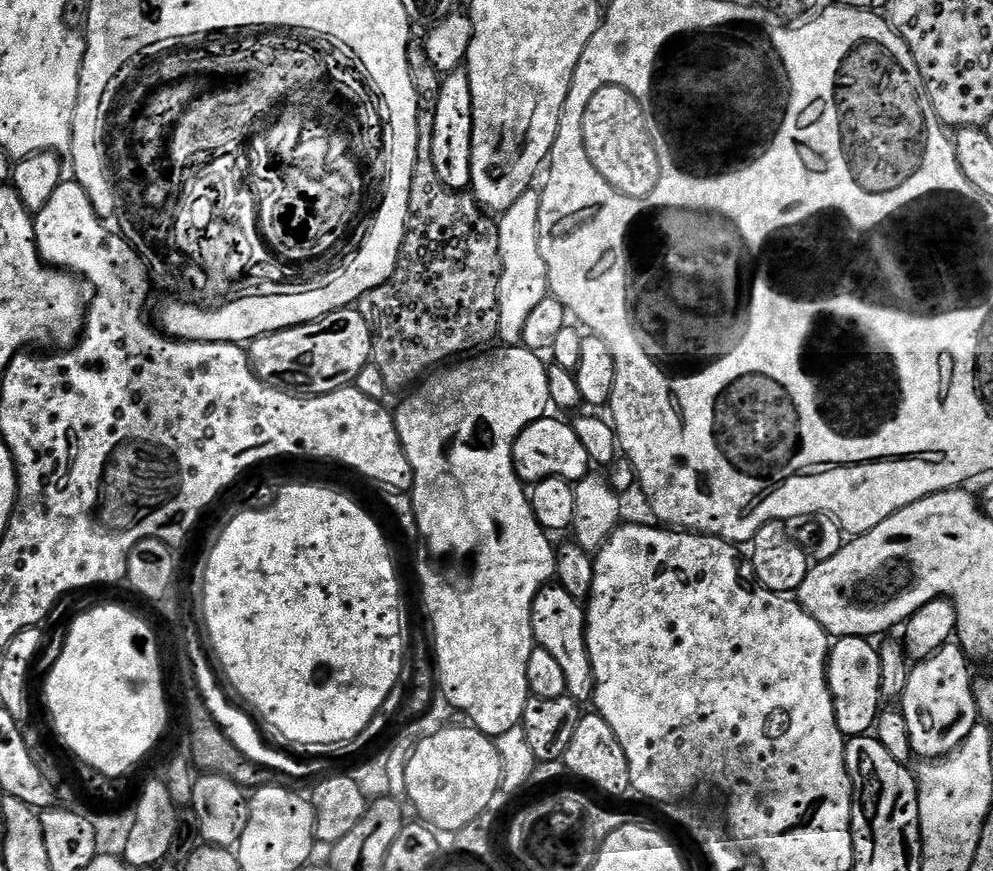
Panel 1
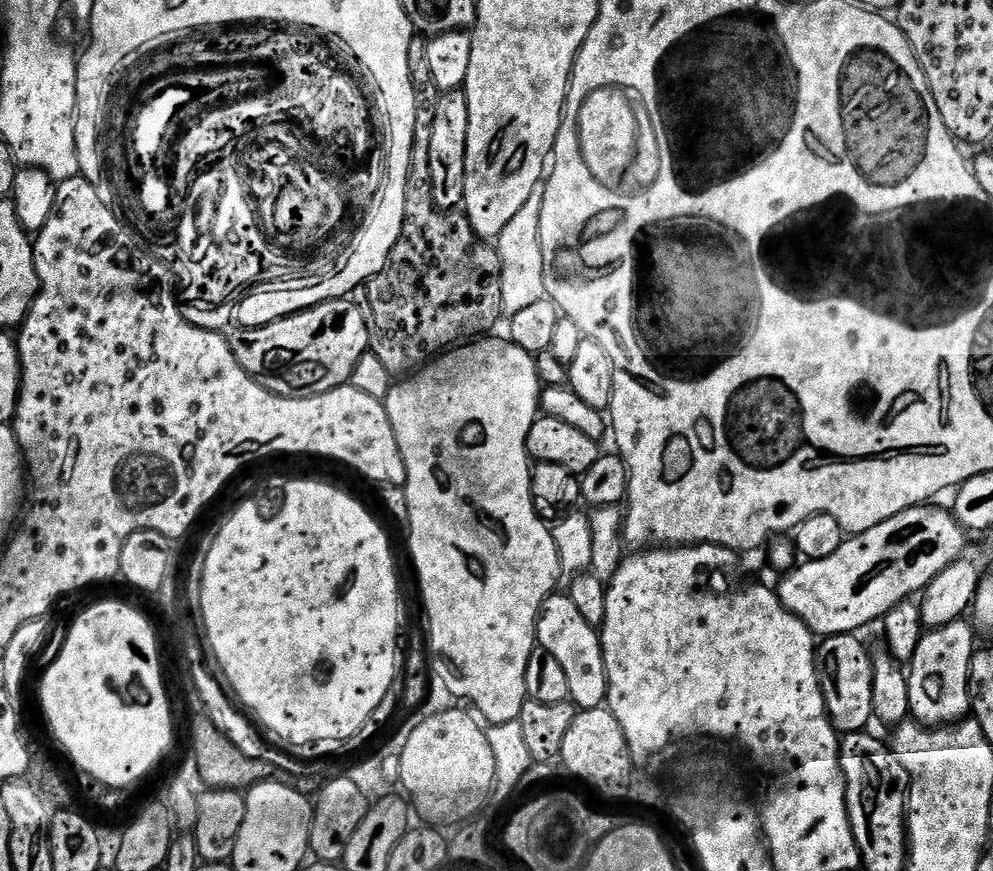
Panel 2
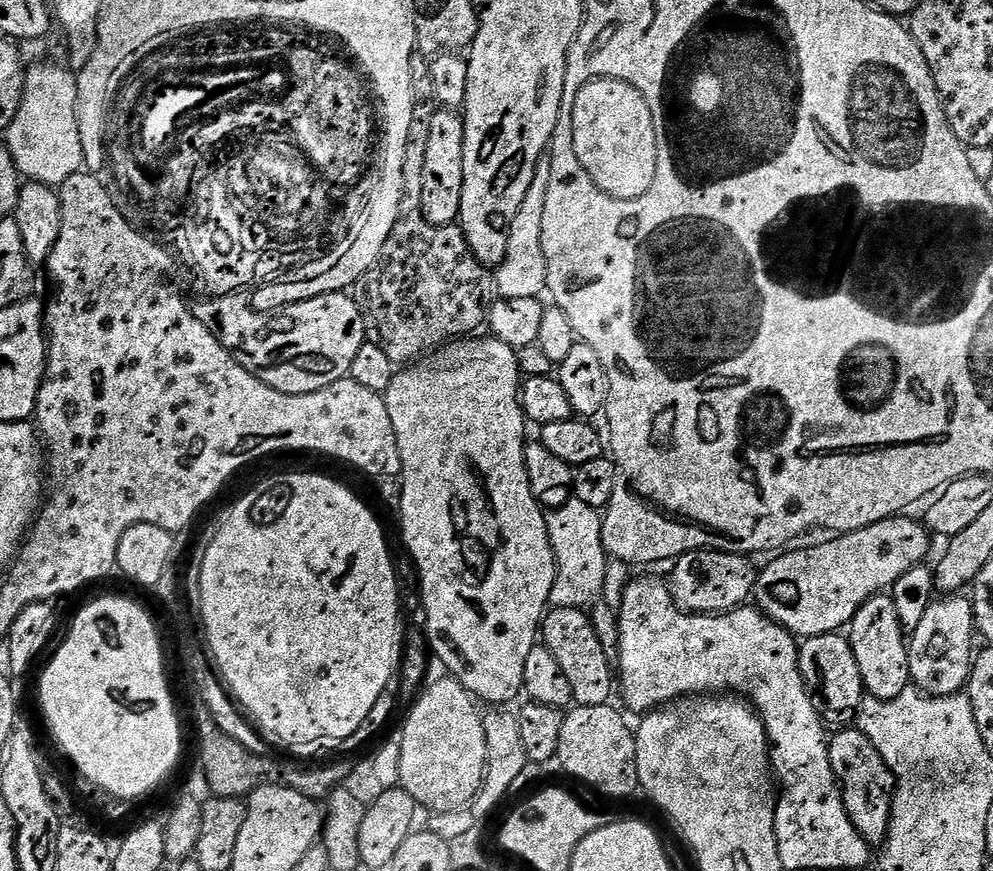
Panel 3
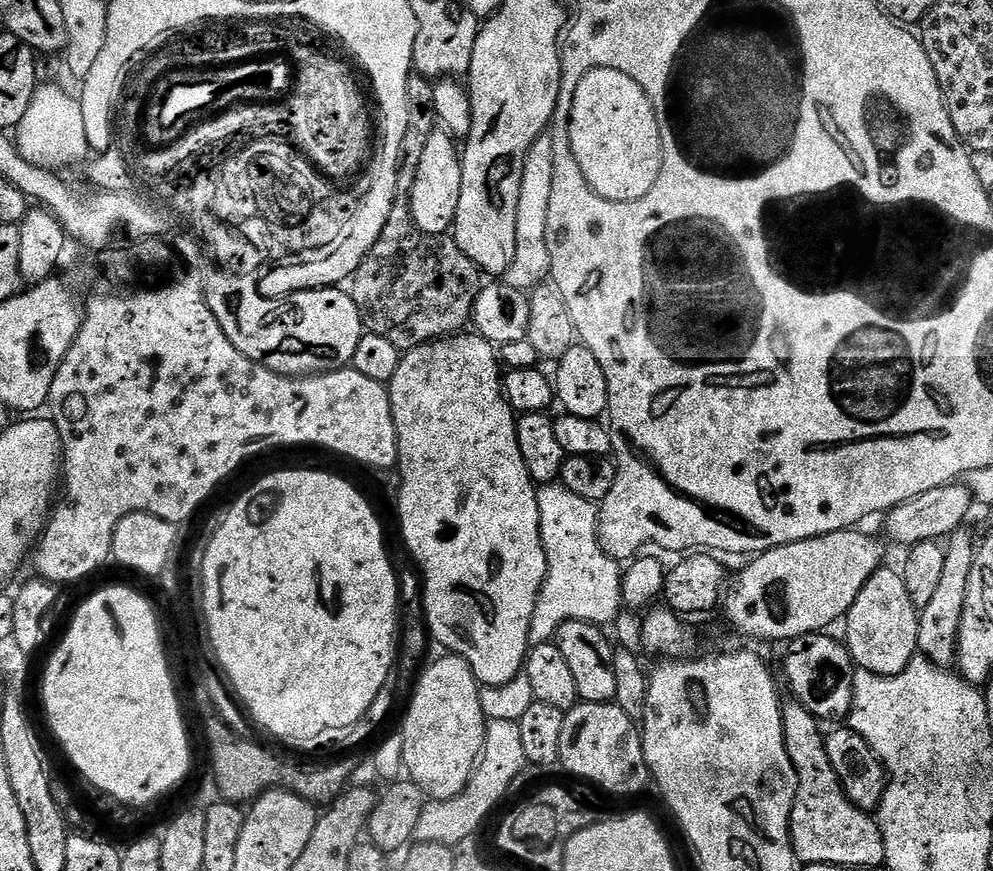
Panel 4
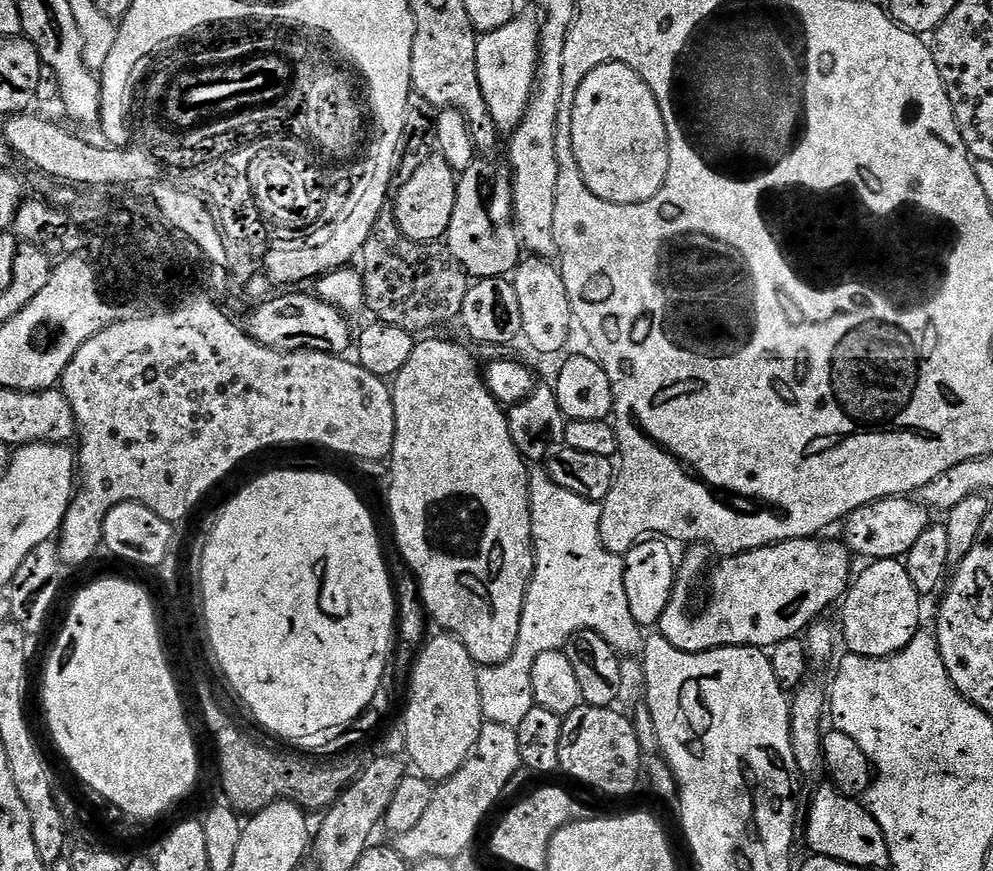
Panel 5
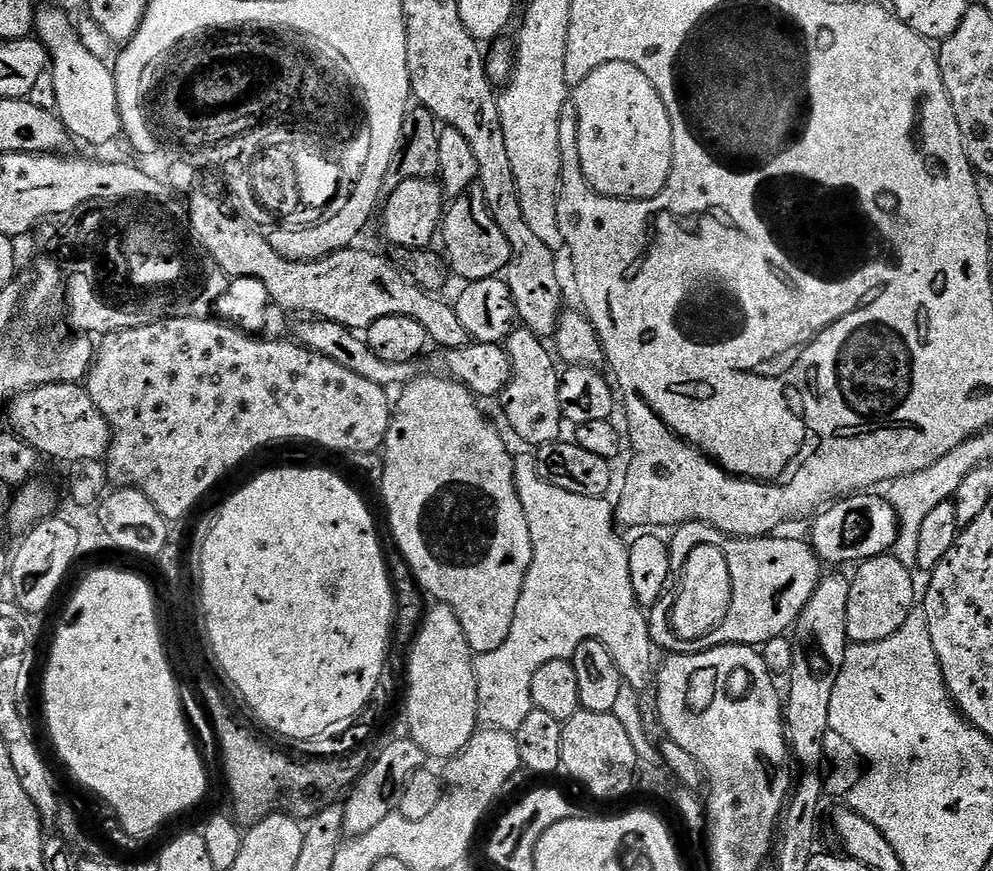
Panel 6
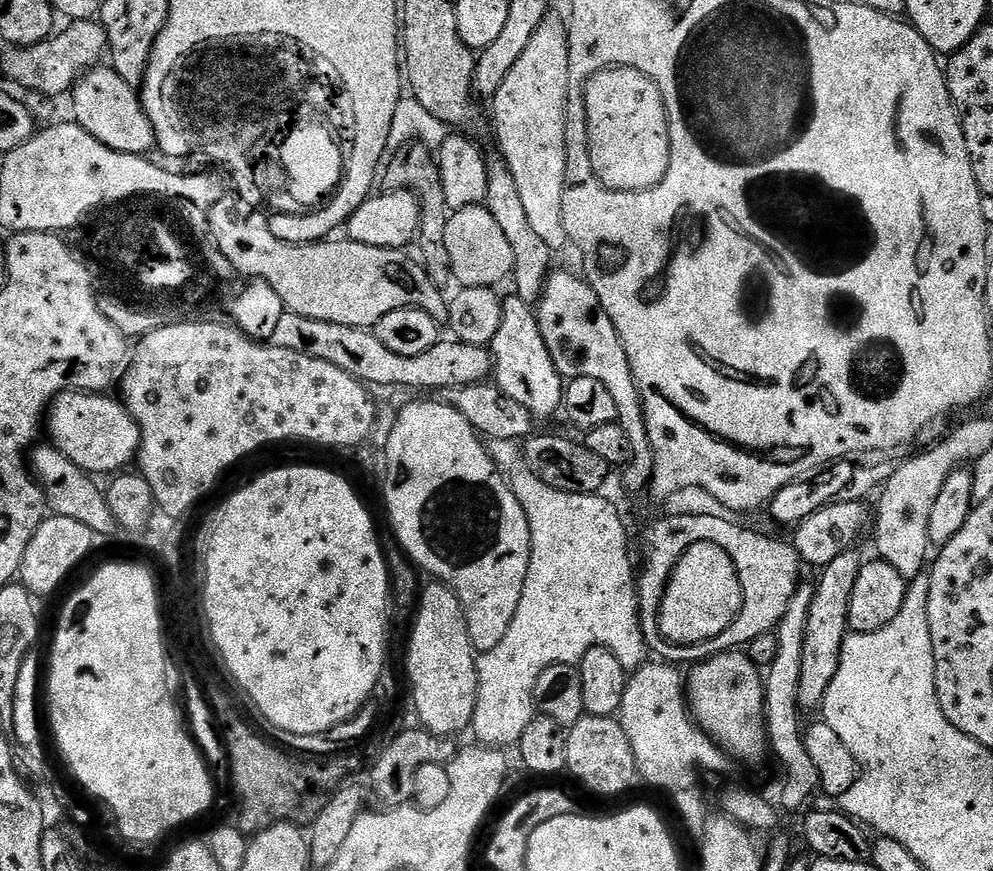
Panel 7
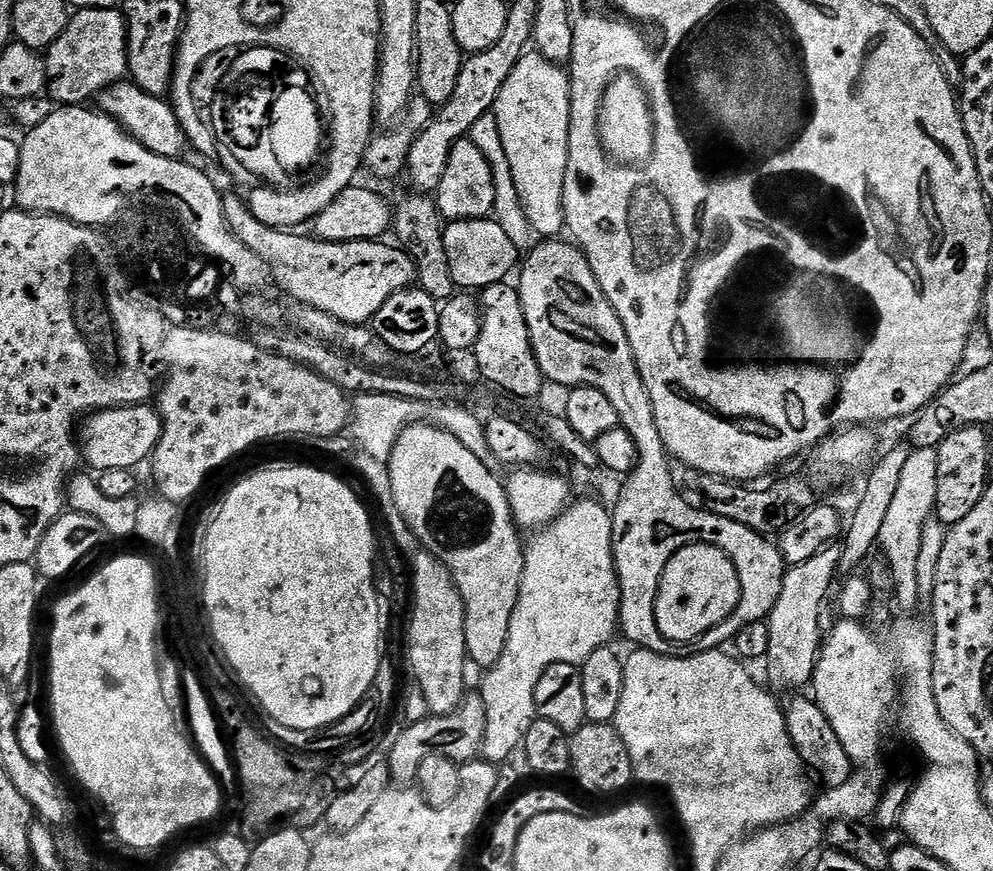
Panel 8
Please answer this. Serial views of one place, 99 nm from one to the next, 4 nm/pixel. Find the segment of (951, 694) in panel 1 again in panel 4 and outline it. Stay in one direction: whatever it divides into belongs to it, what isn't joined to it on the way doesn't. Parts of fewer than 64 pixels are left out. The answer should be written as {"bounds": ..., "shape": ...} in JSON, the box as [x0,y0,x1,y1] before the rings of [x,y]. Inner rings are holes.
{"bounds":[918,526,977,670],"shape":[[[961,526],[946,540],[946,566],[942,566],[942,578],[929,604],[919,609],[920,625],[918,626],[918,652],[932,664],[948,670],[956,663],[956,643],[962,606],[966,602],[966,586],[970,578],[972,563],[976,557],[977,545],[972,544],[972,536],[967,527]]]}

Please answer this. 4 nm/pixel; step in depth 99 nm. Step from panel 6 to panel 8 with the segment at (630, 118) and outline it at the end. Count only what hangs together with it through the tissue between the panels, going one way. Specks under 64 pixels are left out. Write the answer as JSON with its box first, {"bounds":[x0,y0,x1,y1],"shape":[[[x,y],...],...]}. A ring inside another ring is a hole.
{"bounds":[599,73,655,166],"shape":[[[632,73],[614,76],[600,104],[599,134],[605,152],[624,166],[640,166],[652,156],[655,144],[651,104],[640,81]]]}

